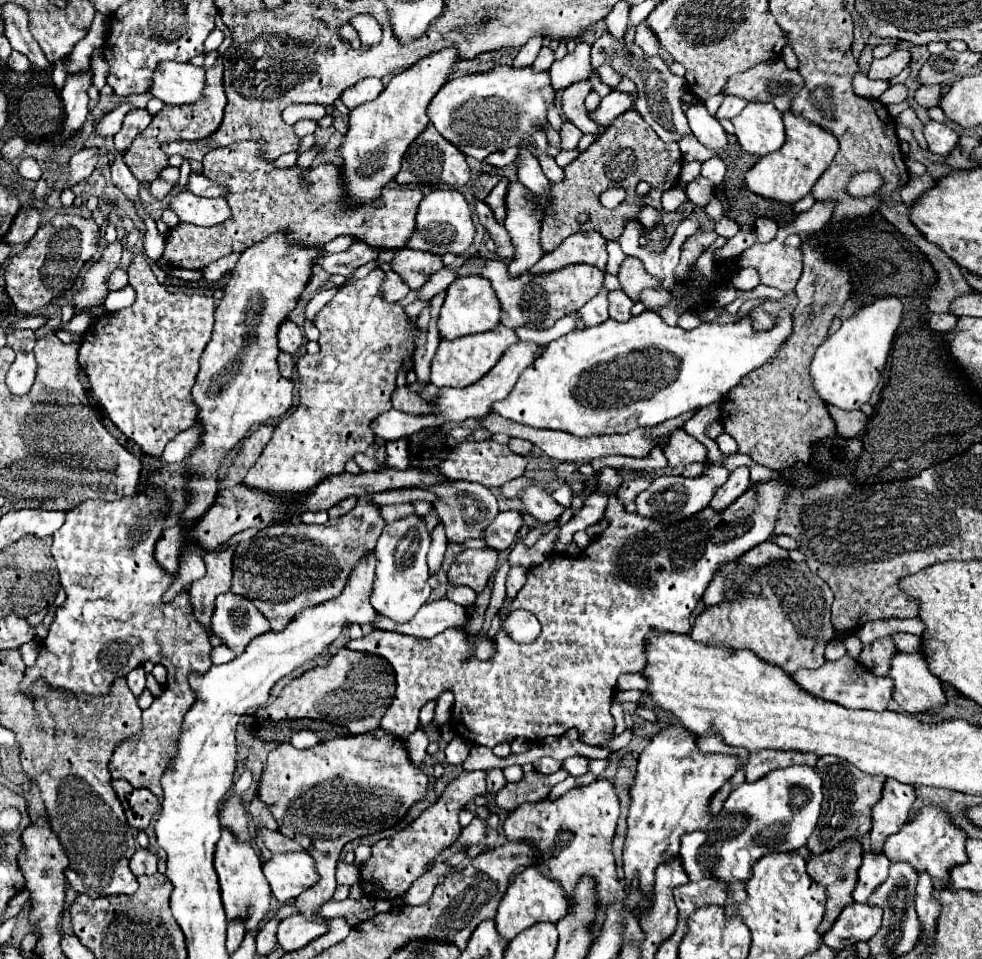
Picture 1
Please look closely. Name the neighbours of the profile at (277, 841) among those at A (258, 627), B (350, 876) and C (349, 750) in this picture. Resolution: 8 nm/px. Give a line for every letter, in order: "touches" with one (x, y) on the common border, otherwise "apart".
A: apart
B: apart
C: touches (289, 837)

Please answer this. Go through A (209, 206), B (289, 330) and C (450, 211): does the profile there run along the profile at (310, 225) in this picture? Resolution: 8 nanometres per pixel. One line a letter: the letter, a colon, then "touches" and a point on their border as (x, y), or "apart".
A: touches (213, 225)
B: apart
C: touches (415, 220)

